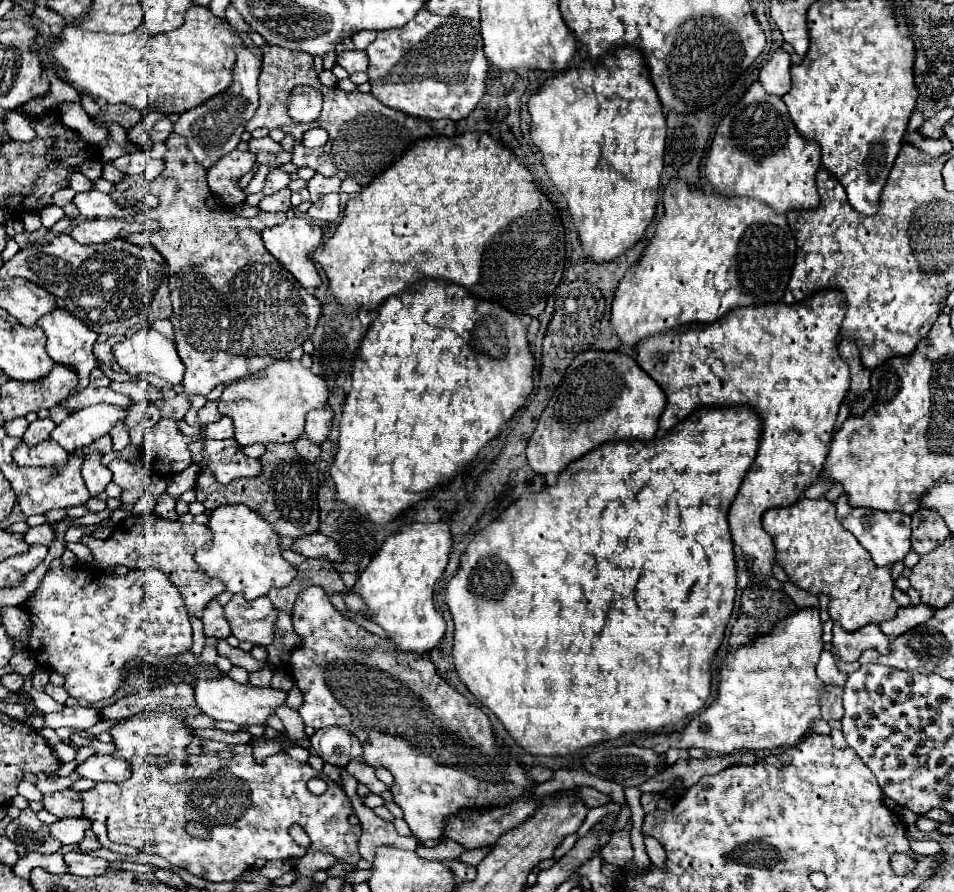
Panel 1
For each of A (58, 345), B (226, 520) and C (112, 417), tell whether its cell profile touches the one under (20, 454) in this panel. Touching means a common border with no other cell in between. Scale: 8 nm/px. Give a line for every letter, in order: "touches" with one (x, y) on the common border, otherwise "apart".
A: apart
B: apart
C: touches (60, 445)

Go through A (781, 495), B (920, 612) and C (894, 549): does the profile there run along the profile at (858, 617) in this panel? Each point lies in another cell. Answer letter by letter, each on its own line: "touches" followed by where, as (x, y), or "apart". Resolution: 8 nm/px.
A: touches (770, 534)
B: touches (891, 618)
C: touches (857, 541)

